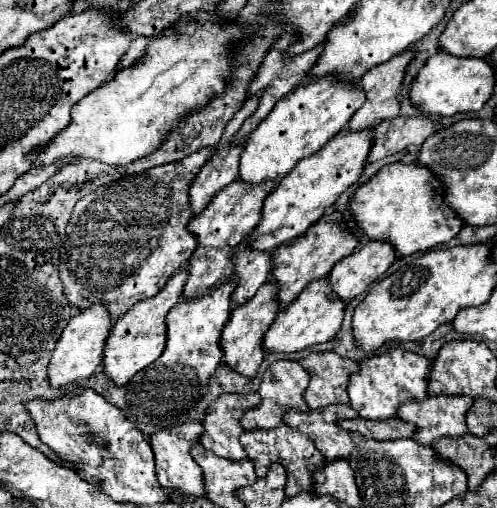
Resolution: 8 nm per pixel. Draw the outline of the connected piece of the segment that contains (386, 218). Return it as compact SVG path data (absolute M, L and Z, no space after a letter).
M392 163L382 167L354 191L348 209L370 241L392 245L398 257L408 257L448 243L464 225L454 211L444 205L440 181L416 163Z

